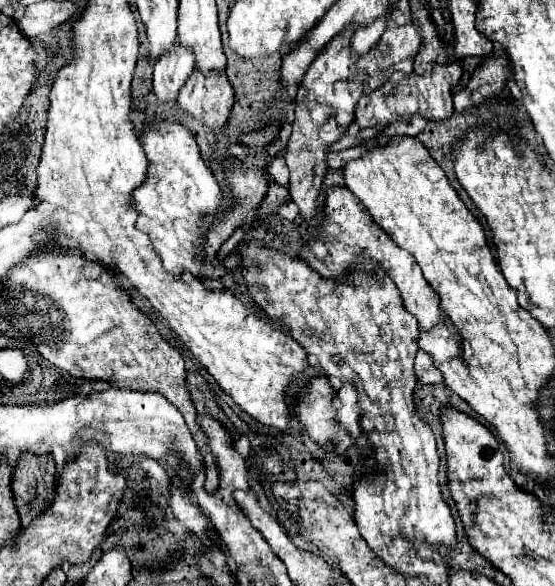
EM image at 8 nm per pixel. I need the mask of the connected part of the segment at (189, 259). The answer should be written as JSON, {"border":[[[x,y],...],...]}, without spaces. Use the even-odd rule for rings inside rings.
{"border":[[[161,123],[159,129],[141,133],[141,143],[149,159],[145,183],[133,191],[133,201],[139,209],[137,227],[143,229],[155,243],[159,257],[169,273],[191,271],[207,289],[227,291],[221,279],[209,279],[199,271],[200,239],[205,229],[225,217],[223,193],[215,175],[201,159],[193,135],[179,123]]]}

